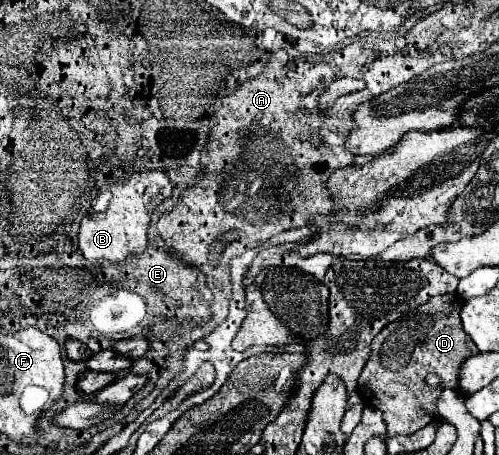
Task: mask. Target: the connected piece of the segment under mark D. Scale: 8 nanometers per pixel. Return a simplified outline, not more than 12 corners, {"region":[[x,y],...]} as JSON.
{"region":[[458,294],[432,296],[372,340],[366,406],[390,436],[442,422],[424,376],[458,390],[478,354]]}

